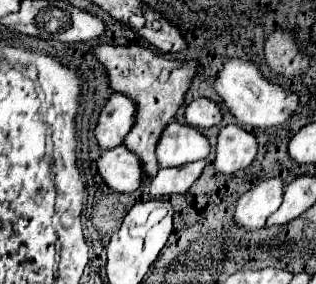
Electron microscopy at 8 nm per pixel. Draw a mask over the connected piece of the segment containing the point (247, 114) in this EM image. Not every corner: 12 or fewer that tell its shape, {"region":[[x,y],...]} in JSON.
{"region":[[227,59],[213,91],[251,127],[289,119],[299,99],[243,59]]}

